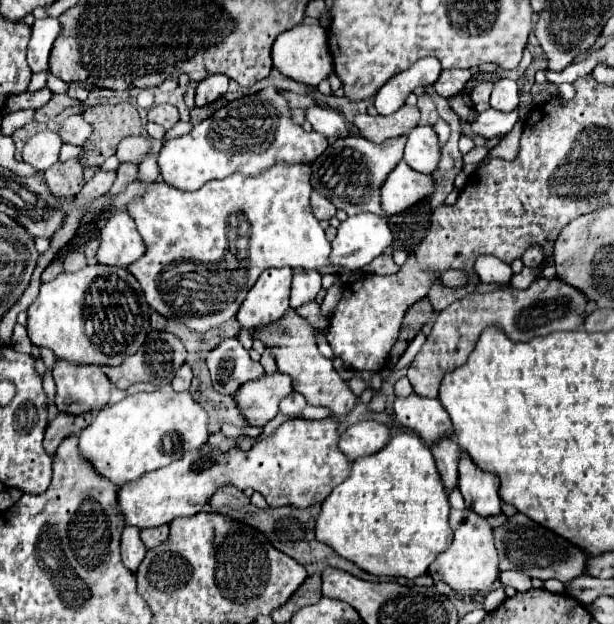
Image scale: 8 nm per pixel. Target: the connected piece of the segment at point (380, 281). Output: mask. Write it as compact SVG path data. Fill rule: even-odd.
M409 253L407 261L395 275L367 275L345 287L327 329L327 341L335 355L353 371L381 371L393 343L397 341L405 311L413 303L427 297L433 281L435 275L427 269L421 269L415 253Z

